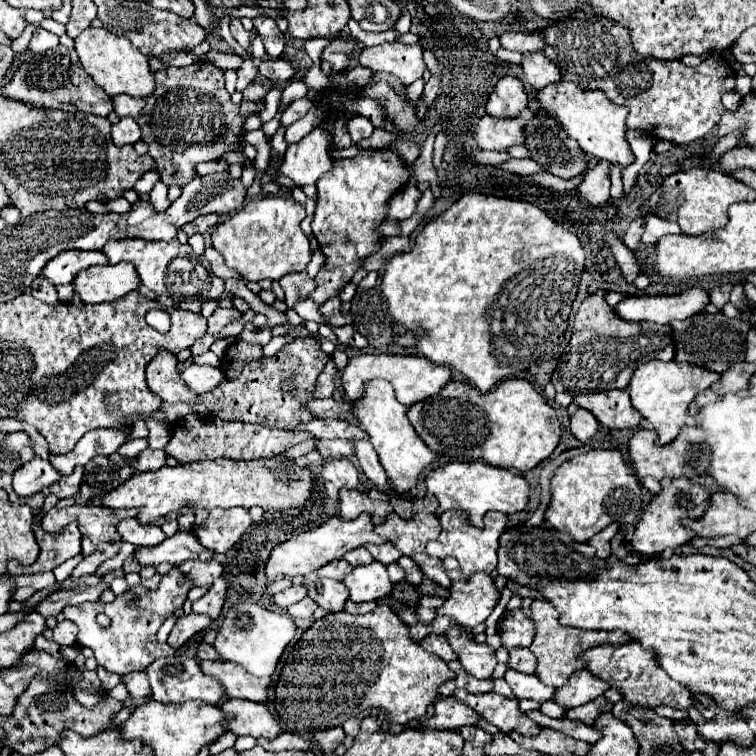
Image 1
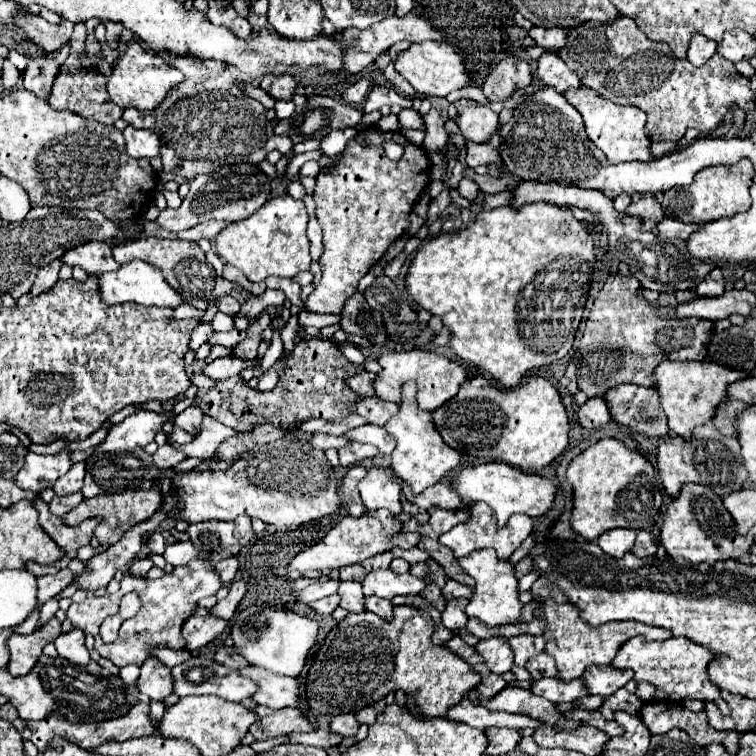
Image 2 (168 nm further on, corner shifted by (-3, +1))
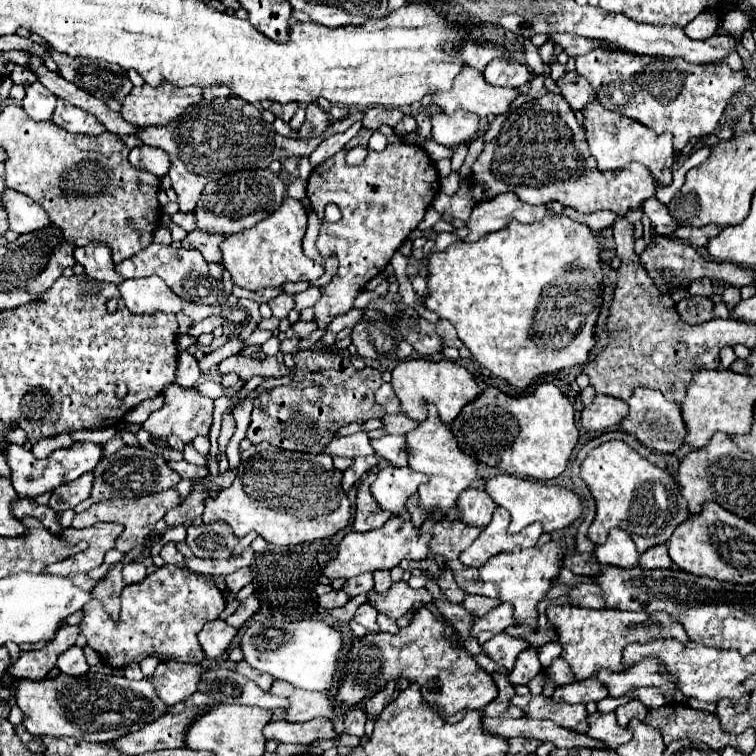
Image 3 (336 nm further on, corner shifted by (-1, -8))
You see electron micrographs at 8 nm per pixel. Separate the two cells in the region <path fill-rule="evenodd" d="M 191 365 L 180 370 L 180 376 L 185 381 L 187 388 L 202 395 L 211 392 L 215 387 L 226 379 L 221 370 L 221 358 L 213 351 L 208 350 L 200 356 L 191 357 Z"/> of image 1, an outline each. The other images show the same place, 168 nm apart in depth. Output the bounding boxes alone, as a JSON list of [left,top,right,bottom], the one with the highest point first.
[[190,350,221,367],[180,363,226,395]]

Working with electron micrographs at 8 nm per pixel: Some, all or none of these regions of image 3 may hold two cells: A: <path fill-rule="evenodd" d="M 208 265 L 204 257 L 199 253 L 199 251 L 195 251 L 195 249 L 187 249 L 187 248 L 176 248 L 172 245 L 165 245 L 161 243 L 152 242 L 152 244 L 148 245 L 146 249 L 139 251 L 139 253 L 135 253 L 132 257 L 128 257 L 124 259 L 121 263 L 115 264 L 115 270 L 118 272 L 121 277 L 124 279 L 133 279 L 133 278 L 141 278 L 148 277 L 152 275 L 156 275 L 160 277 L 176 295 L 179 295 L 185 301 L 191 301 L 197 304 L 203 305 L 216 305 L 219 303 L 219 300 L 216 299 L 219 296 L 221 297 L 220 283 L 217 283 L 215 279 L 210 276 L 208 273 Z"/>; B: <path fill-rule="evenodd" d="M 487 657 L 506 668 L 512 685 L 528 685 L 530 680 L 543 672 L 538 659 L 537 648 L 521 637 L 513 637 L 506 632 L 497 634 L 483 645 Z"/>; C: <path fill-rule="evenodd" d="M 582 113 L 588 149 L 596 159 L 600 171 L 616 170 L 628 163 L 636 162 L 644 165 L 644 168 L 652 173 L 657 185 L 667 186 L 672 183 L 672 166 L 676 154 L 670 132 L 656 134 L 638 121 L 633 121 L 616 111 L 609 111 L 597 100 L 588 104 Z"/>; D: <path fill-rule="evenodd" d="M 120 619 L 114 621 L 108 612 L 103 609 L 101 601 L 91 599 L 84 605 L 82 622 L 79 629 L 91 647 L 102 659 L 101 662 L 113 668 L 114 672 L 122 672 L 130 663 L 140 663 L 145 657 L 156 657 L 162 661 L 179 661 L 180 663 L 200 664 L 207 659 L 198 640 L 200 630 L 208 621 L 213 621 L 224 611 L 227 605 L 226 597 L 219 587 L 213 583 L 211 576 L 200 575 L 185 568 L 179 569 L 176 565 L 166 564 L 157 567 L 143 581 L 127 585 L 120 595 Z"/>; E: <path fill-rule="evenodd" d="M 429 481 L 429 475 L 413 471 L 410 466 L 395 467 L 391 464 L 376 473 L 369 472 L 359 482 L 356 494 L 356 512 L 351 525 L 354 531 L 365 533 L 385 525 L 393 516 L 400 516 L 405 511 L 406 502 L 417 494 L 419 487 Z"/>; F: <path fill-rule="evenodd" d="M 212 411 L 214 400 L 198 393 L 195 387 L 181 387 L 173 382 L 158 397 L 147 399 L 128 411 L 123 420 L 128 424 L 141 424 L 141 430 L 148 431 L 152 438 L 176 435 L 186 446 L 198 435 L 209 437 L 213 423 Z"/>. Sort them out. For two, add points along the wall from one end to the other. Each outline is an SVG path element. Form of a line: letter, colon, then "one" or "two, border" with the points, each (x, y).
A: one
B: two, border (530, 646), (526, 647), (515, 658), (510, 672)
C: one
D: one
E: two, border (377, 474), (370, 485), (371, 494), (382, 508), (393, 515)
F: two, border (161, 393), (163, 403), (141, 424)

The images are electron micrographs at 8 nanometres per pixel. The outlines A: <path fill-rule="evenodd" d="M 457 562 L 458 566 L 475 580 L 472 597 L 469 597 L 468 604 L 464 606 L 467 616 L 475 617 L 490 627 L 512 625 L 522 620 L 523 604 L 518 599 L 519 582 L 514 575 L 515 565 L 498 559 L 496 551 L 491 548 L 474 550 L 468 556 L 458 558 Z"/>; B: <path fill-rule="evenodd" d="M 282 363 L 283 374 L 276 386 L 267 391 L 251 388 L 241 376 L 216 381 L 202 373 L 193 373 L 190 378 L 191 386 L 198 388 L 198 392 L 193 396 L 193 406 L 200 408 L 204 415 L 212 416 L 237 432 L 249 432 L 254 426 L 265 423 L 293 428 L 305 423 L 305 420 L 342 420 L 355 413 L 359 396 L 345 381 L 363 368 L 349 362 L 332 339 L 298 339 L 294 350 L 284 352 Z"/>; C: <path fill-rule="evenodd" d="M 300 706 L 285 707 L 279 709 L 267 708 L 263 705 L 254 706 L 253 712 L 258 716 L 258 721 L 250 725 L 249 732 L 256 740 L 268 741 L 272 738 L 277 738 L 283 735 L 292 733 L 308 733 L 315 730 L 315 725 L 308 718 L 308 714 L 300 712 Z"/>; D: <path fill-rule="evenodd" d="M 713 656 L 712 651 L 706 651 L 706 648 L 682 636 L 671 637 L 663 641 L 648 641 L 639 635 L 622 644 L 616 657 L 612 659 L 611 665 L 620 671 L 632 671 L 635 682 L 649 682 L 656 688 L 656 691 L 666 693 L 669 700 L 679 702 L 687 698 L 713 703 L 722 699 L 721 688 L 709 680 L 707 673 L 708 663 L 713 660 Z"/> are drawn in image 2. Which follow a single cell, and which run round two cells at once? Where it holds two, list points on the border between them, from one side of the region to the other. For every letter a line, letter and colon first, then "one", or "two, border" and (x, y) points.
A: one
B: one
C: one
D: one

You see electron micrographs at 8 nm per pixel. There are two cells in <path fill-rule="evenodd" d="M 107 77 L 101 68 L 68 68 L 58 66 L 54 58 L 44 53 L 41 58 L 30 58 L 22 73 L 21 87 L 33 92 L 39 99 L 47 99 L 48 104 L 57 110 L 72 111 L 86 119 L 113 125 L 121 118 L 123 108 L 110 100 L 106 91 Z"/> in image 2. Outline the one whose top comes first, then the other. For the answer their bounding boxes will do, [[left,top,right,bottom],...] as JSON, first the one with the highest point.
[[21,53,60,99],[47,66,123,125]]

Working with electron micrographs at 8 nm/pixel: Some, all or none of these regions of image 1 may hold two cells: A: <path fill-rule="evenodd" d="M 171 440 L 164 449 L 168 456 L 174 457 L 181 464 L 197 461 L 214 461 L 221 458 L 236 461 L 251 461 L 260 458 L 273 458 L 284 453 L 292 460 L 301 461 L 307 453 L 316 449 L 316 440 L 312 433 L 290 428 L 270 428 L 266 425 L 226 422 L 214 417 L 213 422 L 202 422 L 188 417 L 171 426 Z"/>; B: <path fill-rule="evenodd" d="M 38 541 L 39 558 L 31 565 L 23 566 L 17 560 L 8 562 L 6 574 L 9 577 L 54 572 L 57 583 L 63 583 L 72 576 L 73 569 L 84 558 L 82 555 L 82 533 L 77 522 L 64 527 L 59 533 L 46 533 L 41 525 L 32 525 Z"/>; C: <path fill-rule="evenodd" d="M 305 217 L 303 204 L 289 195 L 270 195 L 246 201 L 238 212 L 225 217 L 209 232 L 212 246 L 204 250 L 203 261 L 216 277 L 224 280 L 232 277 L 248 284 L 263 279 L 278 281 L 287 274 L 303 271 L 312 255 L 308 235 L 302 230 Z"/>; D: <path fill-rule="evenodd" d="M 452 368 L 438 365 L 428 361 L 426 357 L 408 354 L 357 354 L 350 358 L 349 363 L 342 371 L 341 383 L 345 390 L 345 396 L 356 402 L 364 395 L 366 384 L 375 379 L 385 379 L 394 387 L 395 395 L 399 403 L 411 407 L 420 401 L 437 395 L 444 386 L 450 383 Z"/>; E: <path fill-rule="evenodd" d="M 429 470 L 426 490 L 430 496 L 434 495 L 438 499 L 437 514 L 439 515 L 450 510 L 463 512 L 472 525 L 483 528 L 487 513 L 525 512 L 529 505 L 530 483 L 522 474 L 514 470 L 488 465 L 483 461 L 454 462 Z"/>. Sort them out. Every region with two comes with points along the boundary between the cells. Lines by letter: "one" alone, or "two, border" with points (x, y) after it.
A: two, border (312, 437), (287, 448), (283, 452)
B: two, border (81, 553), (79, 552), (64, 560), (54, 571)
C: two, border (211, 246), (222, 256), (224, 263), (236, 270), (244, 279)
D: one
E: one

